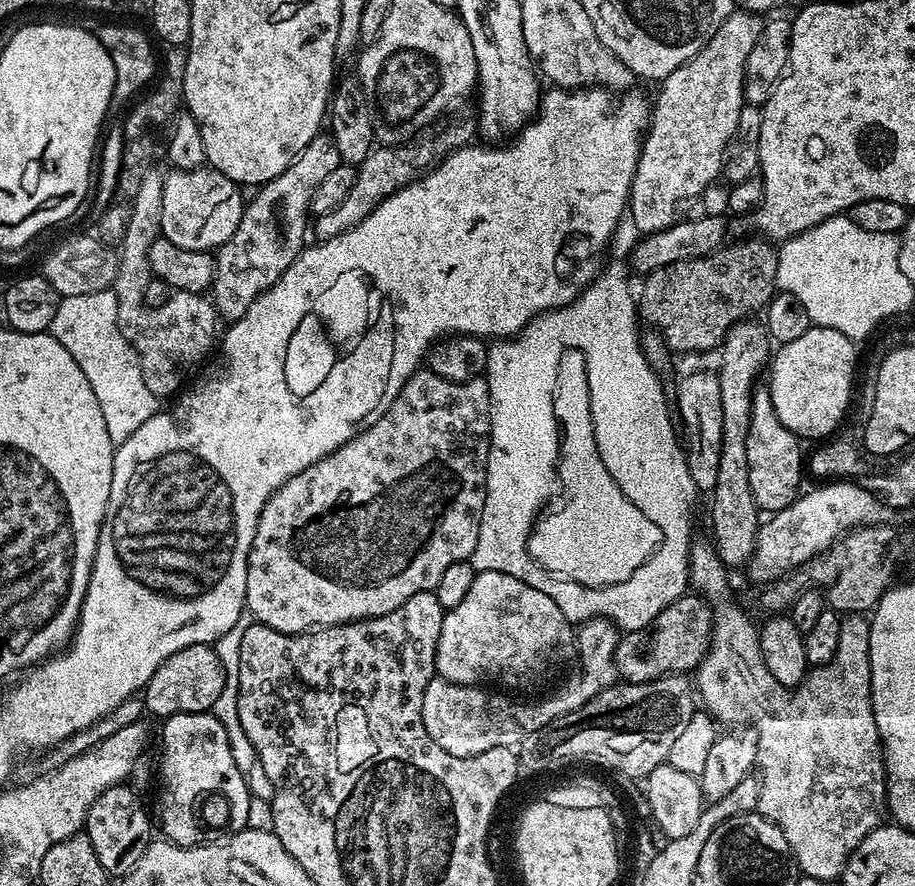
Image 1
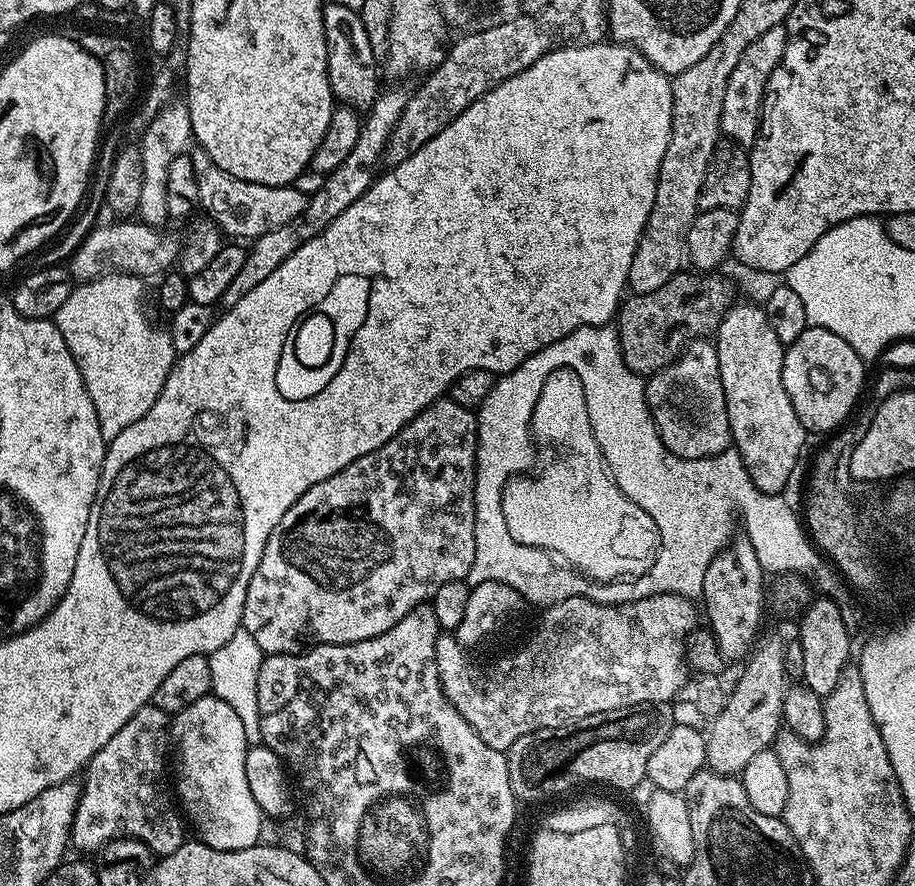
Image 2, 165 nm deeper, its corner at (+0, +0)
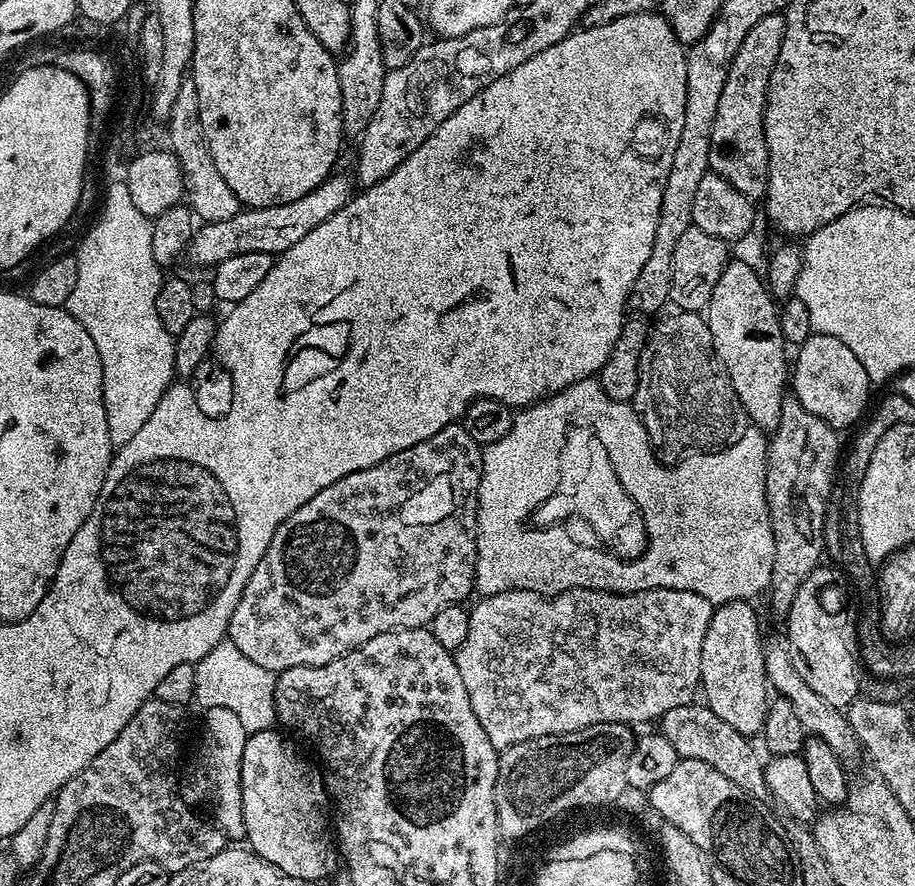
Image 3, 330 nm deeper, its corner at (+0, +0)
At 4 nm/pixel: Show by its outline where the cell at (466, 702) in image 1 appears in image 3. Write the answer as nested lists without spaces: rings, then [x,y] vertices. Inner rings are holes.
[[[571,588],[556,596],[540,596],[536,592],[514,590],[485,596],[477,601],[470,608],[470,634],[466,634],[466,642],[462,642],[454,655],[458,674],[462,674],[462,682],[466,686],[466,694],[470,694],[470,706],[474,706],[474,714],[478,722],[482,722],[482,730],[486,730],[486,738],[490,738],[498,750],[526,742],[530,738],[557,736],[602,722],[618,722],[629,726],[644,724],[647,720],[656,722],[662,714],[666,714],[666,710],[691,704],[697,699],[702,666],[702,638],[706,638],[706,626],[710,626],[714,606],[690,590],[651,588],[641,592],[599,592],[589,588]]]

